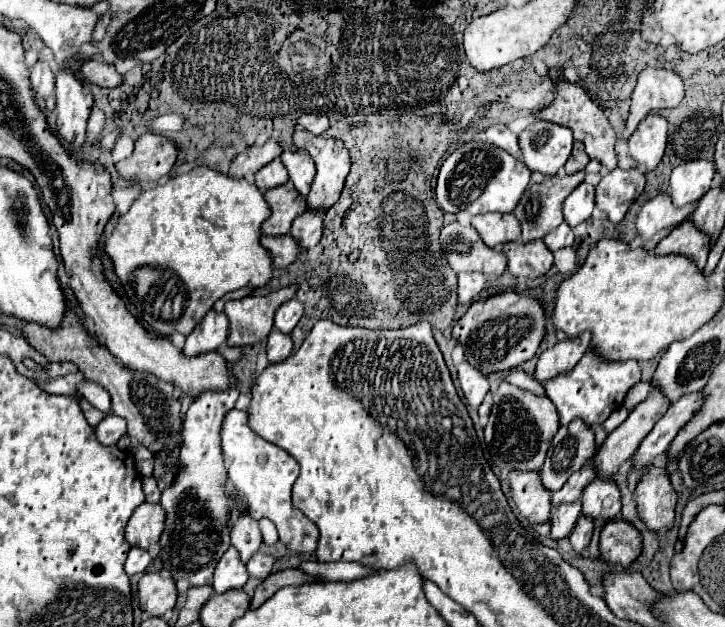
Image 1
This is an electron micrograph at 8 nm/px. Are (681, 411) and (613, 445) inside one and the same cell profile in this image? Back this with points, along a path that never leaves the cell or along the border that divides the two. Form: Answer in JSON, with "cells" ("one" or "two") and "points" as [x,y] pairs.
{"cells":"two","points":[[629,463],[633,458],[633,453],[637,452],[637,447],[641,444],[641,441],[652,432],[656,422],[668,411],[671,403]]}

